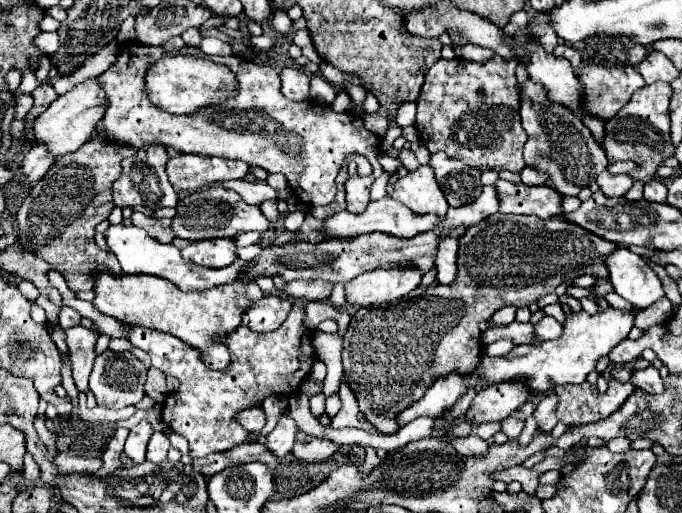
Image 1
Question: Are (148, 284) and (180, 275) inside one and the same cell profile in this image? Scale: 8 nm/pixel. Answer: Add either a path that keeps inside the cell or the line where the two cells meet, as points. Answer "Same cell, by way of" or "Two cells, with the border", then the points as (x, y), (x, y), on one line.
Two cells, with the border (126, 274), (145, 274), (163, 277), (163, 279), (168, 279), (186, 292), (208, 291), (213, 287), (220, 287), (221, 285), (240, 280)

